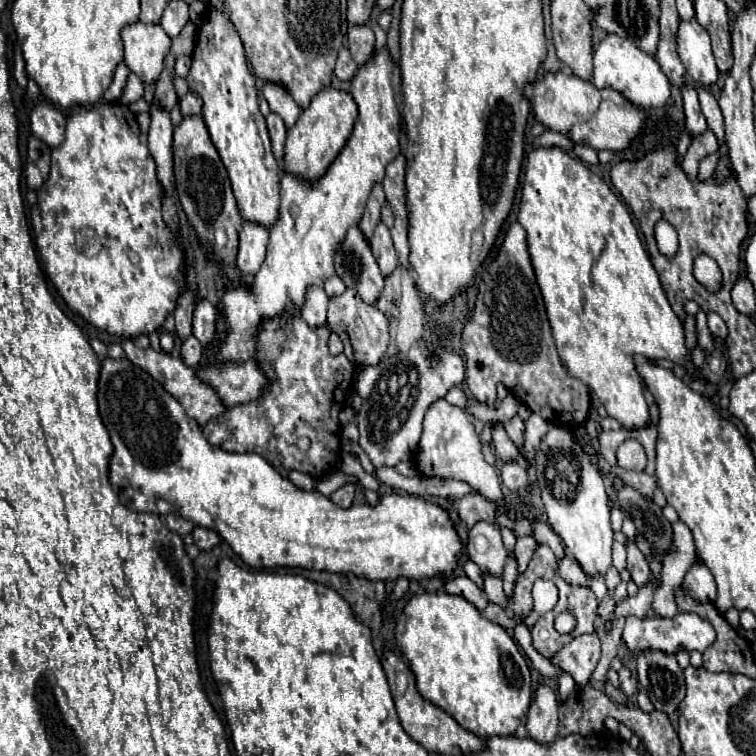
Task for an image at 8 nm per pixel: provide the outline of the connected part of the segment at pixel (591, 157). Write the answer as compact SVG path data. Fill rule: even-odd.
M576 145L576 147L574 147L574 153L576 153L582 161L592 163L592 165L598 165L598 151L596 151L596 149L592 149L592 147L588 147L588 145Z

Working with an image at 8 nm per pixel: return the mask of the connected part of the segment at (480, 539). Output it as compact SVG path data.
M476 523L470 529L468 545L466 545L468 557L480 567L482 573L502 577L502 567L506 563L506 551L500 537L500 529L490 523Z

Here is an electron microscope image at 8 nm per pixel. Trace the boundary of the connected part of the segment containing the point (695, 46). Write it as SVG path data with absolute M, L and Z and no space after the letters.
M696 19L680 21L678 57L686 69L686 75L692 81L704 87L710 87L718 81L718 69L710 47L710 35L704 27L698 25Z

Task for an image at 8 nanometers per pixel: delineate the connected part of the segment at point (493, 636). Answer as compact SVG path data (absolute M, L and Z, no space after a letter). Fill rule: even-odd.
M420 593L408 599L396 621L396 647L406 657L410 671L416 677L418 693L432 705L446 711L466 731L490 739L496 735L514 735L520 723L526 721L532 701L530 669L514 639L496 623L488 621L464 597L448 593Z

